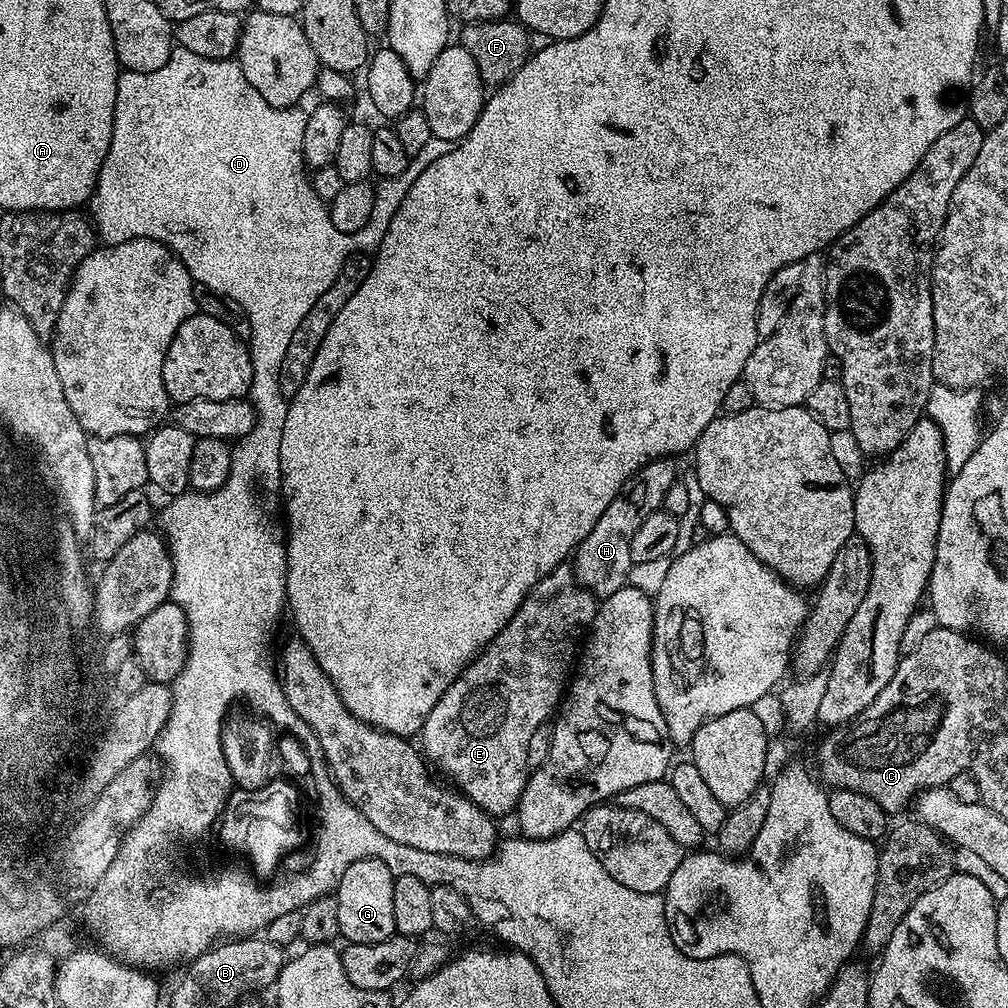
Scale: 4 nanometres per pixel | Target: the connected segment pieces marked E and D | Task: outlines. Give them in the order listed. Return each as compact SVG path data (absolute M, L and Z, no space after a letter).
M567 563L559 564L529 590L514 618L456 675L420 729L418 740L423 755L433 765L436 763L453 780L451 783L489 816L501 818L507 812L515 813L530 775L526 762L530 734L553 719L578 656L578 641L591 629L597 607L597 597L576 581L571 567Z
M177 47L170 54L166 66L158 66L158 70L149 72L121 71L116 77L116 97L114 98L114 126L112 137L106 158L100 167L100 173L96 179L96 189L92 191L92 199L88 201L86 208L90 213L90 219L95 227L96 235L101 245L121 244L130 242L134 238L150 238L157 240L172 249L186 266L186 270L192 275L197 285L203 286L207 291L218 292L222 296L229 296L250 318L250 339L247 341L248 353L252 359L252 386L250 399L256 411L256 425L250 434L246 434L241 440L235 441L232 449L232 465L230 466L230 478L218 490L213 492L185 491L179 496L171 497L164 508L163 535L168 542L168 550L172 554L172 570L180 568L180 576L188 576L188 588L192 588L192 625L188 632L232 632L232 636L264 636L274 626L279 625L280 611L283 613L286 608L286 574L288 573L288 558L285 545L272 533L268 524L260 524L260 491L263 488L277 487L280 484L280 451L282 450L282 430L286 430L286 414L288 413L289 397L282 394L282 386L278 386L278 374L282 374L282 358L290 347L290 338L298 326L302 326L302 318L314 307L314 302L322 294L322 290L330 290L330 282L338 278L338 270L342 270L344 259L347 256L356 254L372 254L379 248L382 238L386 238L386 230L390 230L390 222L394 214L398 214L398 206L402 206L402 198L410 194L410 186L430 166L430 162L438 162L442 154L450 154L453 141L446 138L432 136L422 150L418 150L416 156L411 157L408 168L402 170L402 174L389 176L381 179L375 185L376 197L374 198L374 210L370 210L370 218L366 226L357 232L343 232L334 226L334 222L328 213L328 204L318 194L314 194L312 181L306 171L302 152L302 134L306 130L308 112L300 106L290 108L275 108L246 82L246 74L242 74L239 63L235 59L215 60L214 58L201 58L198 54L190 54L190 50Z

